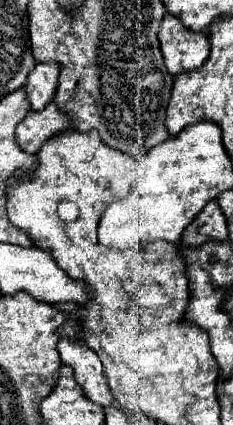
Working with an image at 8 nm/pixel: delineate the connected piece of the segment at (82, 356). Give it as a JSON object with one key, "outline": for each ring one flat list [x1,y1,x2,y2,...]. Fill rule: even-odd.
{"outline":[[61,338,57,344,57,350,59,350,61,362,73,368,75,380,77,384,81,384,85,396,103,408,111,406,113,394,107,386,107,378,103,374,99,356,93,350,89,350,85,342,81,342,81,338,77,338,75,342]]}

